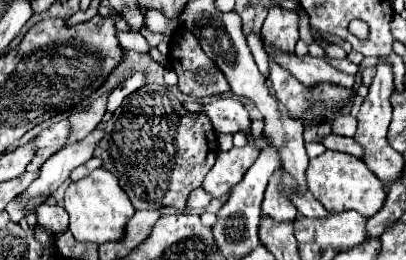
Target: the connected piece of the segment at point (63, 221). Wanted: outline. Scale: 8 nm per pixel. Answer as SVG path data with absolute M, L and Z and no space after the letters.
M42 203L36 209L36 217L38 217L38 223L44 225L46 229L50 229L50 233L54 233L54 235L68 229L68 213L60 205Z

